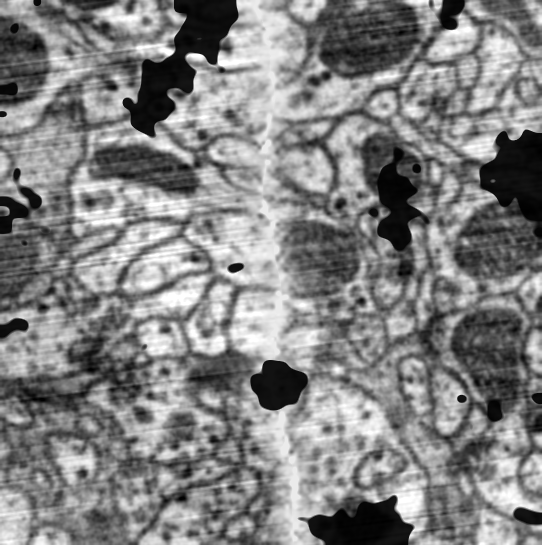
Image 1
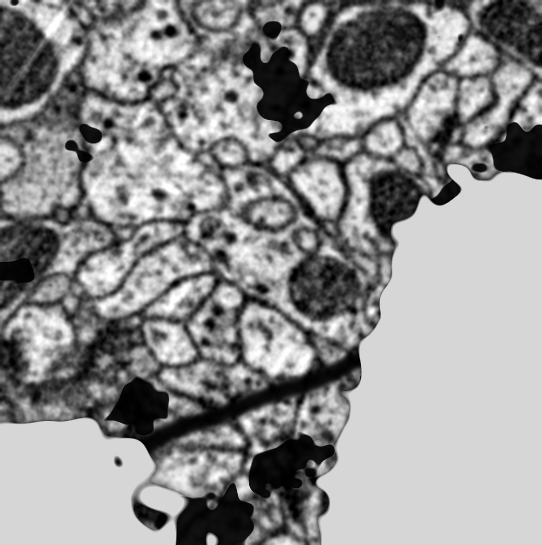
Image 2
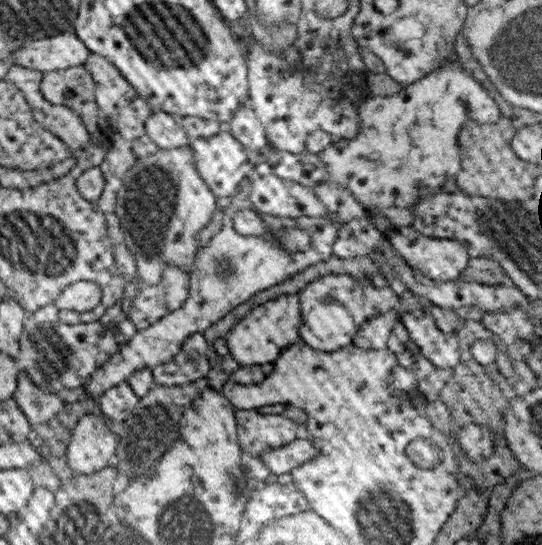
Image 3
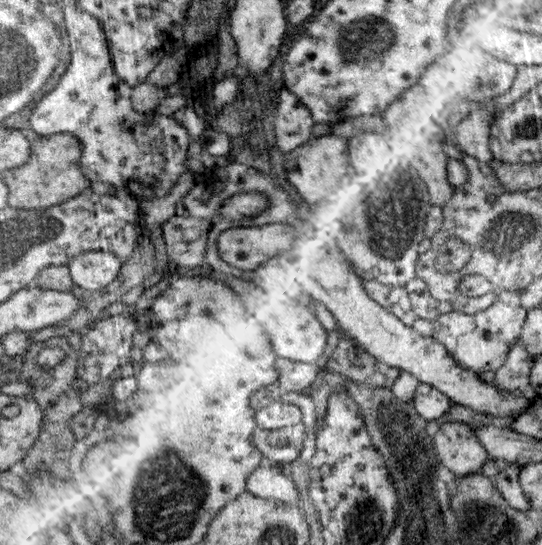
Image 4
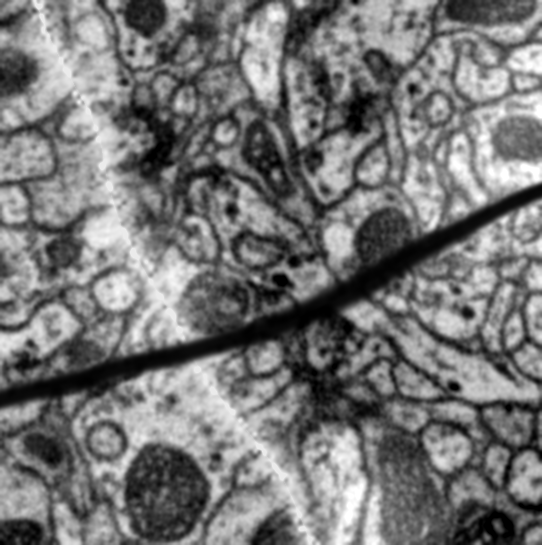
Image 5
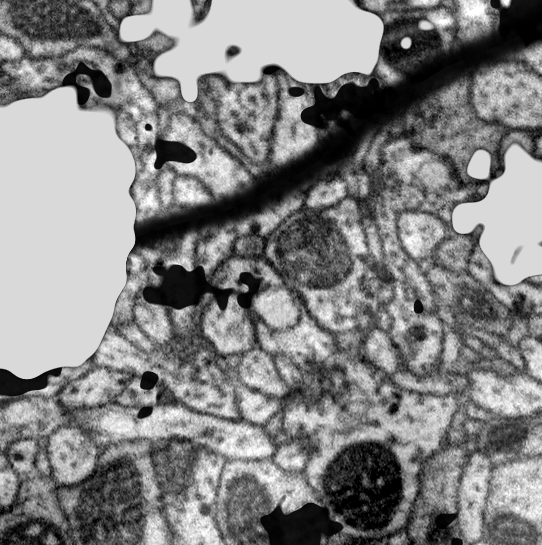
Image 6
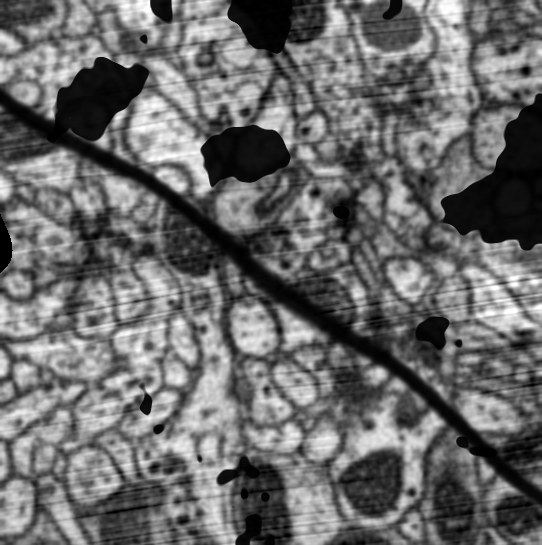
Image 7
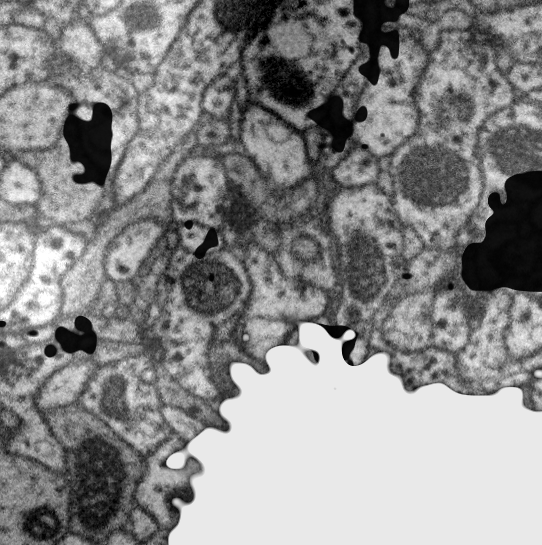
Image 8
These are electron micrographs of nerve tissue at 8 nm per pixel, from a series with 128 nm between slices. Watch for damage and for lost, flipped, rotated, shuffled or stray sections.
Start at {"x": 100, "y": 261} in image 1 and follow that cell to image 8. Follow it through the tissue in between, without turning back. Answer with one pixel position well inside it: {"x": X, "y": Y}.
{"x": 126, "y": 256}

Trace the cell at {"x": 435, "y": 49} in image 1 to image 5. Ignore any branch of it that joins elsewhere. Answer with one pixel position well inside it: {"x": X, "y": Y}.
{"x": 541, "y": 59}

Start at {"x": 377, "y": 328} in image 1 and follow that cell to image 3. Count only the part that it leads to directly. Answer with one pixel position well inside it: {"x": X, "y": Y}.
{"x": 191, "y": 364}

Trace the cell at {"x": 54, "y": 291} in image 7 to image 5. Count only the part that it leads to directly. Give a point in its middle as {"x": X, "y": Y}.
{"x": 541, "y": 276}

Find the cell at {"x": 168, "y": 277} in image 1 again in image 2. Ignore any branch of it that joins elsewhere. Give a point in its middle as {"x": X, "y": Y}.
{"x": 155, "y": 272}

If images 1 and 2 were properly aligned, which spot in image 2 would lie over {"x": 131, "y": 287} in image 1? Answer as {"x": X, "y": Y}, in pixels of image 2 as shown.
{"x": 134, "y": 291}

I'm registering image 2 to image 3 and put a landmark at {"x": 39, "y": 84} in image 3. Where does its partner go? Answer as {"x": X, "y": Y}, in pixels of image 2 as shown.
{"x": 506, "y": 95}

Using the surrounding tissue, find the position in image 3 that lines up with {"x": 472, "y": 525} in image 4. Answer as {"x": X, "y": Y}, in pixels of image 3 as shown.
{"x": 77, "y": 534}

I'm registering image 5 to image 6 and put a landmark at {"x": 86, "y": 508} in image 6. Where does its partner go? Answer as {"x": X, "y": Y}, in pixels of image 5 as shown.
{"x": 436, "y": 507}

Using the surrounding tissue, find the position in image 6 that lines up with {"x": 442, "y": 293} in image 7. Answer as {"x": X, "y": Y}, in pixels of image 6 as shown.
{"x": 440, "y": 249}

